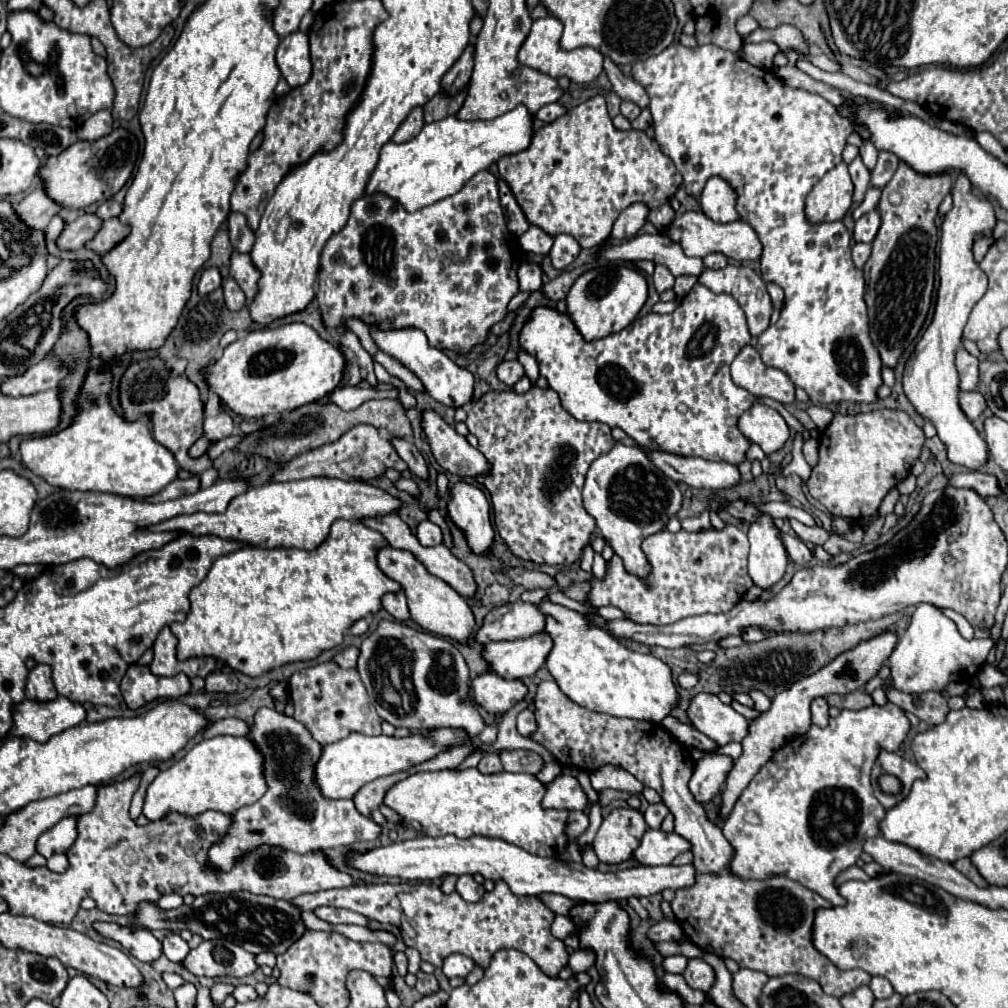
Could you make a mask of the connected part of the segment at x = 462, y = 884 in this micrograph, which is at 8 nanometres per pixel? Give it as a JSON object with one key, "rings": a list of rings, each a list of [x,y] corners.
{"rings":[[[460,876],[456,882],[456,892],[466,900],[466,902],[478,902],[484,896],[484,886],[476,884],[472,876]]]}

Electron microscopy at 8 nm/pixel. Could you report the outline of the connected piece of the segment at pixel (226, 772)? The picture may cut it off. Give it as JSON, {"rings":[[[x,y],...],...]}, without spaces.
{"rings":[[[214,736],[194,744],[186,756],[162,770],[148,786],[144,814],[148,820],[160,820],[166,812],[198,816],[206,810],[230,812],[254,804],[268,790],[264,778],[264,754],[248,736]]]}

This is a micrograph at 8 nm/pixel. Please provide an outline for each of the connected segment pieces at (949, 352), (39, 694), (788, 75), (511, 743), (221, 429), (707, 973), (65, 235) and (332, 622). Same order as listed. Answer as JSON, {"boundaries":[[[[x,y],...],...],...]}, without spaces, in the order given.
{"boundaries":[[[[966,176],[954,182],[952,196],[954,196],[954,208],[946,214],[942,224],[942,236],[940,236],[940,268],[938,268],[940,288],[938,288],[934,320],[924,330],[912,358],[908,360],[902,384],[904,384],[906,398],[912,402],[916,412],[924,420],[930,420],[934,424],[938,438],[944,442],[948,450],[948,460],[968,470],[982,470],[990,458],[988,444],[960,408],[958,402],[960,380],[954,366],[954,354],[962,344],[962,330],[968,322],[974,304],[986,292],[986,274],[980,270],[980,266],[974,262],[972,256],[974,236],[976,234],[990,236],[992,228],[996,226],[996,216],[992,204],[984,196],[974,194]]],[[[38,664],[30,676],[28,676],[28,684],[26,684],[26,698],[34,700],[34,702],[50,702],[54,700],[56,688],[52,682],[52,670],[48,664]]],[[[786,50],[784,54],[786,54],[786,58],[788,58],[788,66],[780,68],[780,78],[782,78],[788,86],[792,86],[792,88],[806,88],[808,92],[816,92],[816,94],[824,96],[828,102],[832,102],[834,106],[838,106],[838,96],[834,96],[834,92],[830,92],[832,86],[822,84],[822,82],[816,82],[816,80],[810,78],[808,74],[800,72],[800,70],[794,66],[796,60],[798,60],[798,54],[796,54],[794,50]]],[[[524,702],[516,704],[514,708],[510,708],[510,710],[502,716],[502,720],[500,720],[500,724],[498,724],[498,728],[500,728],[500,732],[498,732],[498,740],[496,740],[494,744],[480,744],[480,742],[476,742],[476,752],[470,754],[470,756],[468,756],[468,758],[466,758],[456,770],[474,768],[474,766],[480,762],[480,758],[482,758],[484,754],[500,752],[500,750],[514,750],[514,748],[532,750],[532,752],[540,754],[540,756],[544,758],[544,762],[556,762],[556,758],[554,758],[546,748],[542,748],[542,746],[540,746],[538,742],[534,742],[532,738],[524,738],[524,736],[520,736],[520,732],[516,730],[516,714],[518,714],[520,710],[524,710],[524,708],[526,708]]],[[[220,408],[218,416],[208,416],[206,418],[204,436],[202,436],[202,440],[198,440],[194,444],[194,448],[190,448],[190,456],[202,456],[212,440],[222,440],[222,438],[230,436],[234,430],[236,430],[234,420],[230,418],[230,414],[224,408]]],[[[690,958],[682,976],[684,976],[686,984],[694,990],[708,992],[714,984],[714,968],[702,958]]],[[[84,214],[78,220],[66,224],[64,232],[58,238],[58,246],[66,250],[78,250],[88,240],[92,240],[100,228],[102,228],[102,218],[98,218],[96,214]]],[[[336,520],[332,524],[330,536],[316,548],[316,550],[298,550],[298,548],[252,548],[252,546],[244,546],[232,554],[226,554],[222,558],[218,558],[214,562],[214,566],[210,568],[208,576],[190,592],[190,602],[192,602],[192,610],[188,614],[188,618],[182,624],[172,624],[170,630],[174,632],[174,636],[178,638],[178,660],[188,660],[194,656],[216,656],[218,660],[226,662],[230,668],[244,672],[246,676],[260,676],[272,668],[278,668],[282,664],[290,664],[290,662],[306,662],[306,660],[314,660],[316,656],[320,656],[324,650],[336,648],[342,644],[342,636],[344,632],[360,618],[364,618],[366,614],[376,614],[382,608],[382,596],[388,592],[398,592],[402,590],[402,586],[394,580],[390,580],[376,562],[376,554],[386,548],[388,542],[386,538],[364,526],[358,520]]]]}

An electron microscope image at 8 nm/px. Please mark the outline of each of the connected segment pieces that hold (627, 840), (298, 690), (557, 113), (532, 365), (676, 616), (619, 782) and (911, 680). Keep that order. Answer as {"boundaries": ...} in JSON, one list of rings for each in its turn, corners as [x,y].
{"boundaries":[[[[616,808],[612,810],[596,838],[594,852],[604,864],[622,864],[634,856],[634,850],[640,846],[644,832],[648,830],[642,812],[634,808]]],[[[334,662],[302,668],[290,676],[290,700],[294,704],[294,720],[302,722],[312,738],[322,746],[338,742],[352,732],[366,736],[382,734],[382,718],[374,712],[366,688],[354,668],[344,670]]],[[[554,102],[554,104],[548,104],[548,106],[542,106],[538,112],[536,112],[536,118],[538,120],[542,120],[542,122],[546,122],[546,124],[550,124],[550,122],[554,122],[554,120],[558,120],[560,116],[564,116],[568,110],[562,106],[562,104],[558,104],[558,102]]],[[[520,350],[520,354],[518,354],[518,362],[524,366],[524,370],[526,370],[526,376],[532,380],[532,386],[534,386],[534,384],[536,384],[536,380],[538,380],[538,376],[540,376],[536,358],[534,358],[534,356],[530,356],[528,352]]],[[[726,524],[722,530],[680,530],[676,534],[662,530],[642,542],[642,552],[648,558],[650,574],[640,580],[630,574],[620,556],[614,554],[612,560],[606,562],[604,578],[590,578],[590,606],[616,606],[626,618],[640,624],[672,624],[704,612],[728,612],[754,586],[746,570],[748,538],[734,524]]],[[[610,764],[600,766],[598,770],[590,772],[590,780],[592,780],[592,788],[594,788],[596,792],[600,792],[600,790],[604,790],[604,788],[622,790],[622,786],[624,786],[626,792],[638,794],[638,792],[642,792],[642,788],[644,788],[642,782],[638,782],[630,772],[626,772],[626,770],[620,768],[620,766],[610,766]]],[[[918,604],[916,612],[912,614],[910,626],[896,644],[888,664],[892,668],[890,682],[894,688],[908,692],[908,694],[920,694],[928,690],[942,692],[950,682],[956,680],[970,680],[984,664],[988,652],[992,648],[992,640],[966,640],[958,632],[956,624],[940,612],[934,604]]]]}

